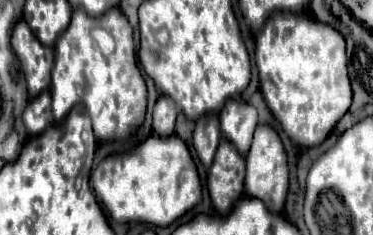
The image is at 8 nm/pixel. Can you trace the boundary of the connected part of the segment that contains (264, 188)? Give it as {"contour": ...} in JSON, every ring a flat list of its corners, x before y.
{"contour":[[259,125,257,133,253,135,253,145,245,157,247,161,247,175,245,175,245,193,249,197,261,199,271,213,281,213,283,203,287,197,287,185,289,185,289,173,287,173,287,155,283,149,283,143,275,129,269,125]]}

